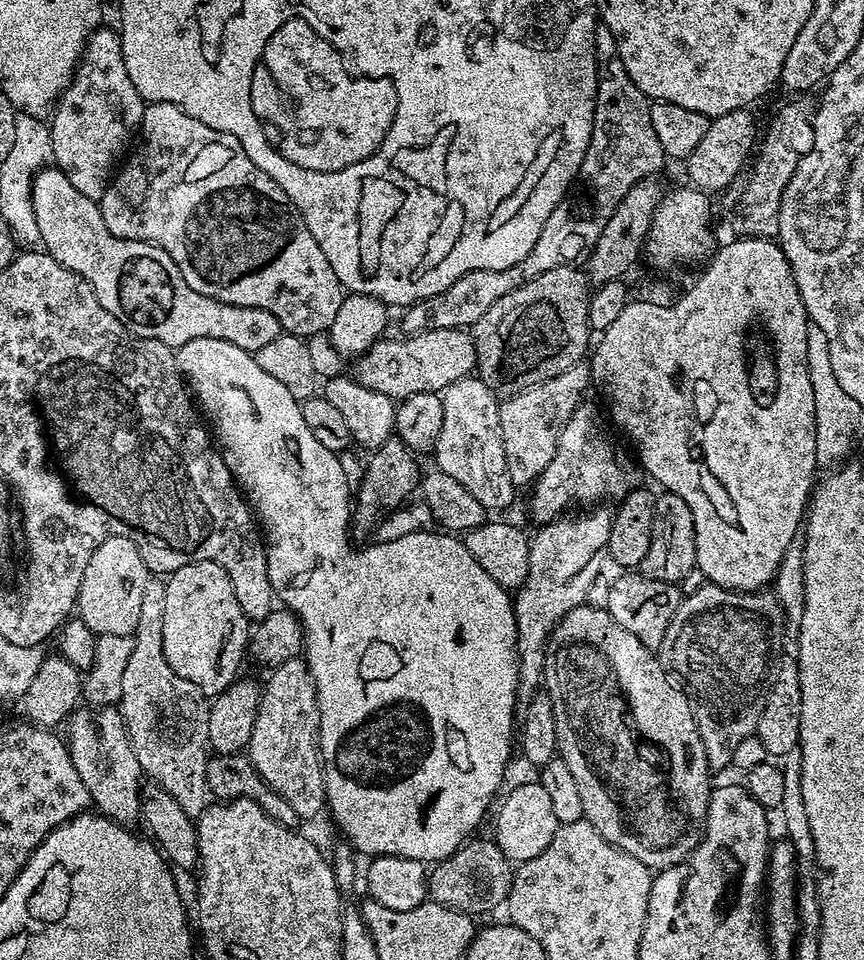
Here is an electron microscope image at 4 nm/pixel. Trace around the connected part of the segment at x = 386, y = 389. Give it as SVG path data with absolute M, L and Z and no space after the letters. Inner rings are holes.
M429 328L403 338L405 340L374 341L364 355L355 357L353 364L356 365L350 369L352 379L399 402L414 394L443 393L454 382L476 372L474 342L465 329Z

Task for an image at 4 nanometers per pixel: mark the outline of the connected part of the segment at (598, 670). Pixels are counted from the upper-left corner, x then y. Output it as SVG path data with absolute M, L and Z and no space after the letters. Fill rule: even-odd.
M585 602L562 617L558 626L550 634L544 655L542 688L548 693L554 708L554 720L557 723L556 751L559 759L566 762L570 775L574 777L574 782L578 786L578 795L582 797L584 819L592 823L592 829L602 834L606 842L638 858L638 862L642 862L647 868L653 870L669 868L685 860L696 849L700 837L704 834L704 819L712 797L714 779L712 780L713 773L706 762L704 743L698 734L698 726L694 722L692 704L685 696L683 687L678 686L677 681L660 665L657 653L642 642L638 642L638 638L634 638L634 634L630 634L626 626L618 626L618 622L614 622L614 618L608 613L607 607L595 608L593 604Z

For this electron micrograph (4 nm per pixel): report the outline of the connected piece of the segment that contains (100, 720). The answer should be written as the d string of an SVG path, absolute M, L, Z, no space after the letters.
M88 706L77 707L66 721L67 728L68 753L74 762L74 770L78 770L82 782L86 782L95 811L117 823L135 825L140 820L142 773L119 707L100 706L95 711Z

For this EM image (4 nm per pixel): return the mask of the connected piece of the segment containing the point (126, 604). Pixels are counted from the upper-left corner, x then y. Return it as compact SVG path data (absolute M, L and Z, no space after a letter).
M111 536L90 554L90 562L86 562L86 574L82 574L82 586L76 599L76 608L78 609L78 619L86 622L90 631L97 636L102 634L122 634L123 636L132 636L138 626L138 616L141 613L142 594L146 589L146 584L150 579L148 568L144 565L142 554L130 538L121 536Z

